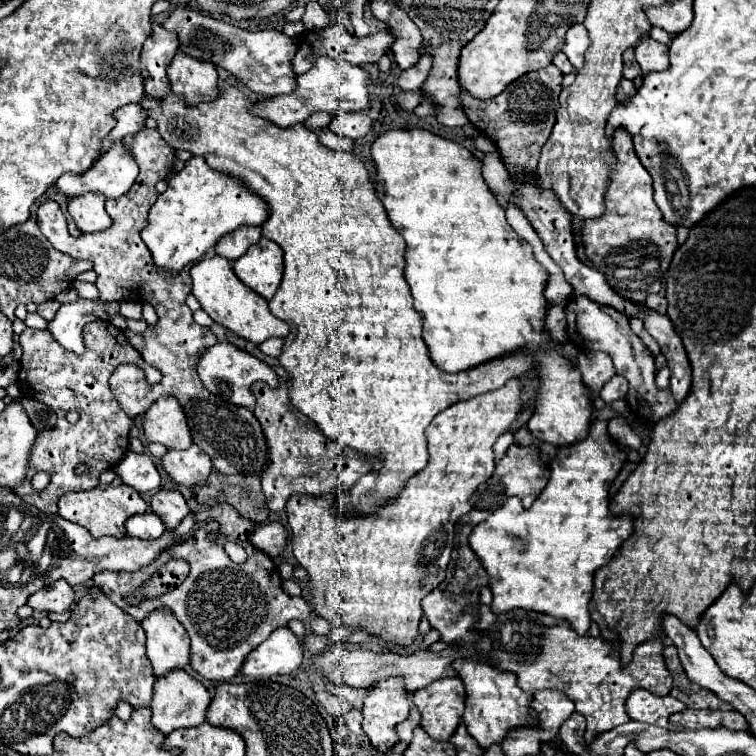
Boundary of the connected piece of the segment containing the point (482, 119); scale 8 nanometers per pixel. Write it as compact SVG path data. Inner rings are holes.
M551 63L543 69L521 75L521 79L515 79L513 83L509 83L505 93L501 93L493 99L477 99L461 87L459 101L461 101L461 107L467 115L467 119L479 129L479 133L489 137L497 145L497 149L509 169L535 171L535 167L539 163L541 147L549 139L551 129L555 125L555 111L559 107L561 79L563 79L561 71Z

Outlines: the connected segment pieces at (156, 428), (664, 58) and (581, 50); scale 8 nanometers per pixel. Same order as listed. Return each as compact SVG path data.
M173 395L157 399L147 409L143 419L143 433L147 441L161 443L169 449L189 449L193 445L185 411L181 411L181 403L177 403Z
M645 37L637 47L635 47L635 57L641 63L643 73L651 71L665 71L669 67L669 47L663 43L653 41L651 37Z
M573 25L573 27L567 31L563 53L569 57L569 61L573 63L575 69L581 69L581 67L583 67L587 47L589 47L589 33L585 31L583 25Z

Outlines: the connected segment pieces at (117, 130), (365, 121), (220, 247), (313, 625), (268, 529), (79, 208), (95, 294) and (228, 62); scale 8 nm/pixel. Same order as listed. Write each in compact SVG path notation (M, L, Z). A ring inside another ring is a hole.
M131 103L131 105L125 105L117 111L117 125L111 129L111 133L103 139L103 145L101 145L101 153L109 151L113 147L113 143L117 141L123 141L125 137L133 137L135 133L143 131L145 129L145 111L137 105L137 103Z
M353 113L353 115L337 115L333 117L328 127L331 131L349 137L349 139L361 139L371 129L371 117L365 113Z
M239 227L237 231L225 235L225 239L221 239L217 245L215 245L215 253L217 255L223 255L231 261L239 259L253 243L257 243L261 237L261 227Z
M313 617L309 621L309 631L313 631L315 635L329 635L331 633L331 623L323 617Z
M273 521L273 523L257 527L249 541L257 549L261 549L263 553L267 553L269 557L275 559L283 553L285 545L287 545L287 529L279 521Z
M87 193L81 197L73 197L69 199L67 211L75 219L81 233L105 231L113 225L109 213L105 211L105 199L101 195Z
M75 281L73 287L77 289L79 297L83 297L83 299L99 299L99 291L97 291L97 287L91 285L91 283L79 283L79 281Z
M177 7L167 21L163 23L167 31L175 31L179 35L179 47L189 55L205 61L219 63L223 69L239 77L253 93L259 97L275 97L293 93L297 87L297 75L291 67L293 55L297 51L295 39L279 33L279 31L243 31L235 25L223 23L207 13L201 13L191 7Z

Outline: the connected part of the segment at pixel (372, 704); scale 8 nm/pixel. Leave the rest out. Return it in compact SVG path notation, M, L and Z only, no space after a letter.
M385 679L385 683L377 683L373 691L367 691L363 701L363 729L373 747L385 753L399 741L395 725L409 717L411 705L411 695L401 691L401 679Z

